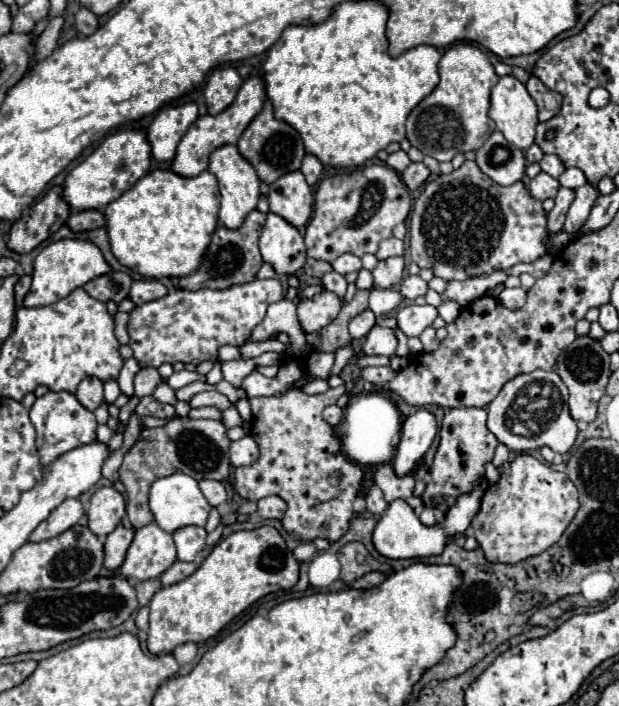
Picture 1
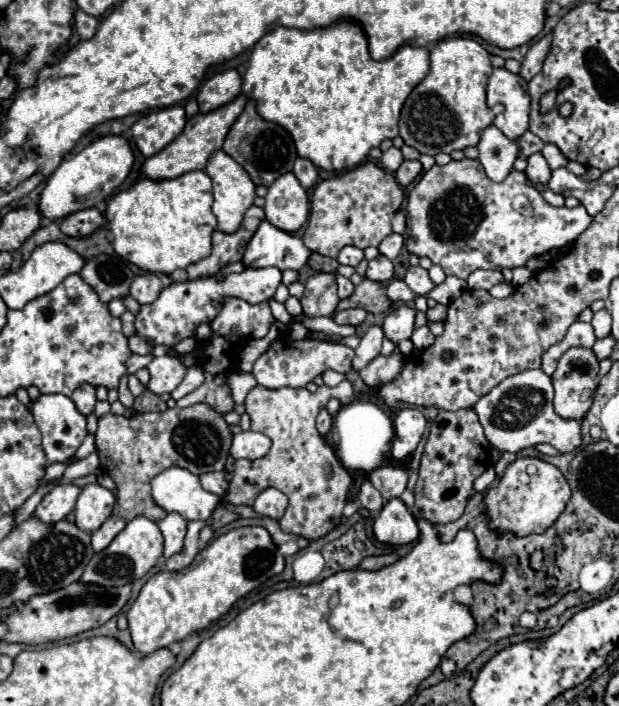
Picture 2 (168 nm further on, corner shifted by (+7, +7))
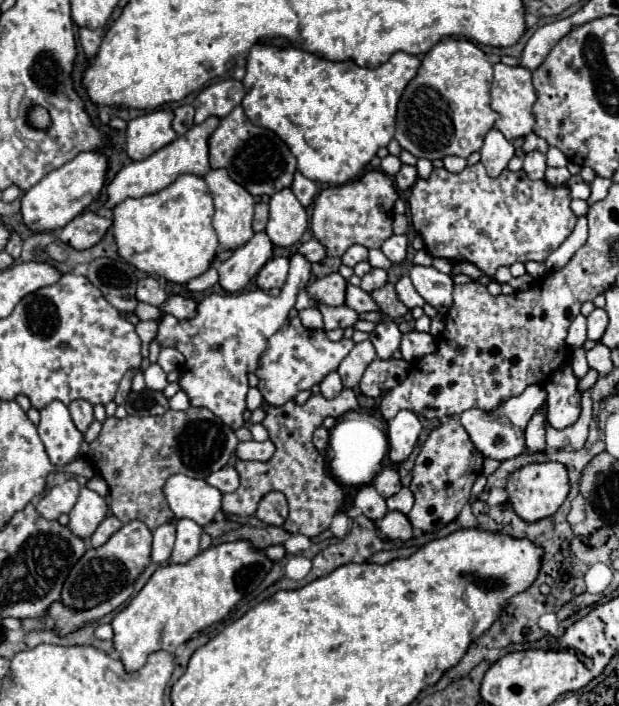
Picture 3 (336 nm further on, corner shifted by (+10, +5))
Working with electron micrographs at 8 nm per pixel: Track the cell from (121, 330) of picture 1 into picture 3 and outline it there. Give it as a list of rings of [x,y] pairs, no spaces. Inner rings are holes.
[[[141,321],[141,323],[135,325],[135,331],[143,341],[143,357],[147,357],[149,355],[149,343],[157,335],[157,323],[155,321]]]

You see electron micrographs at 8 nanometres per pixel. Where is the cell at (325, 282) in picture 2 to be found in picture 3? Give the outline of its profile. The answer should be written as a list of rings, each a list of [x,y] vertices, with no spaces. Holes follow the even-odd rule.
[[[339,273],[325,275],[307,285],[307,293],[313,301],[329,307],[339,307],[345,303],[345,285],[347,281]]]

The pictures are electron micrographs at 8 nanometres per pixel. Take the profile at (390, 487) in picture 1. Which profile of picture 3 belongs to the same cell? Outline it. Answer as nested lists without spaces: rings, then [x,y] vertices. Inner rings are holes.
[[[383,469],[375,479],[373,479],[373,487],[377,489],[377,493],[385,499],[389,499],[391,495],[399,493],[401,489],[401,481],[399,481],[399,473],[395,469]]]

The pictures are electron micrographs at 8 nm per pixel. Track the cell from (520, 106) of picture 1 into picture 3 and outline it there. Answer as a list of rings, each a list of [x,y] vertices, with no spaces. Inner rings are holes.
[[[497,63],[493,69],[495,69],[495,77],[491,83],[491,109],[499,113],[499,119],[495,121],[495,129],[499,129],[509,141],[529,135],[535,123],[531,115],[531,107],[537,99],[535,89],[531,85],[531,71],[525,71],[523,67],[509,67],[503,63]]]

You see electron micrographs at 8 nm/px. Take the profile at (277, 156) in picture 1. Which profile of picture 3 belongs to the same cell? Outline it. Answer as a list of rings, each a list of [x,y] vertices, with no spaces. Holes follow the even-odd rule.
[[[241,105],[223,117],[217,131],[209,137],[209,161],[213,169],[227,169],[231,179],[245,187],[251,195],[273,195],[291,187],[293,173],[297,171],[297,161],[289,147],[273,131],[253,125],[245,117]]]

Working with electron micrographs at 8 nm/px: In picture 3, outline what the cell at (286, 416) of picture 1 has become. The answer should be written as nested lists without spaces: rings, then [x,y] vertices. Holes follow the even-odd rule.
[[[343,389],[337,397],[325,399],[321,393],[311,395],[305,405],[297,405],[293,399],[281,407],[273,407],[267,401],[263,403],[265,419],[263,427],[269,431],[269,439],[277,445],[275,455],[267,463],[257,461],[237,461],[235,469],[241,477],[237,491],[223,495],[223,511],[235,515],[255,515],[257,503],[269,491],[281,491],[289,501],[289,521],[283,523],[283,529],[289,533],[303,533],[307,537],[317,537],[329,529],[333,515],[343,503],[343,489],[331,477],[325,465],[325,457],[315,449],[311,437],[313,431],[323,423],[327,415],[341,417],[347,411],[355,411],[357,399],[351,389]]]

